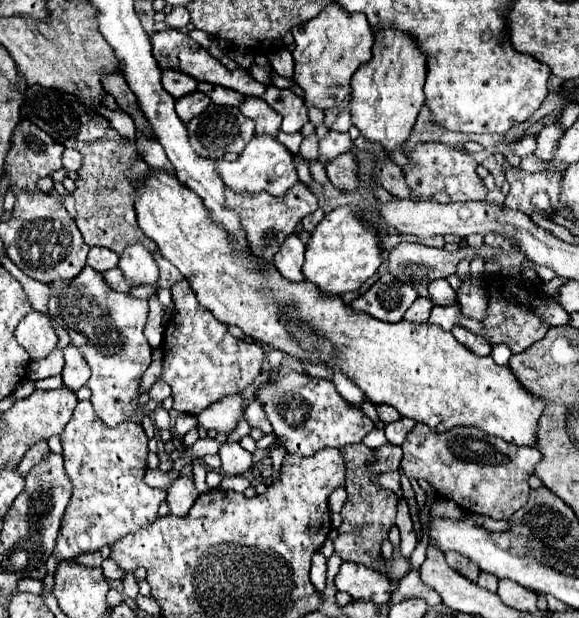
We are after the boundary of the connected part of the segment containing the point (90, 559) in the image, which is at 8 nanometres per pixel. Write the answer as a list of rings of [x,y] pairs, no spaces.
[[[88,552],[86,556],[78,556],[78,560],[74,560],[74,562],[90,566],[90,568],[98,568],[102,564],[102,556],[100,556],[100,552]]]

